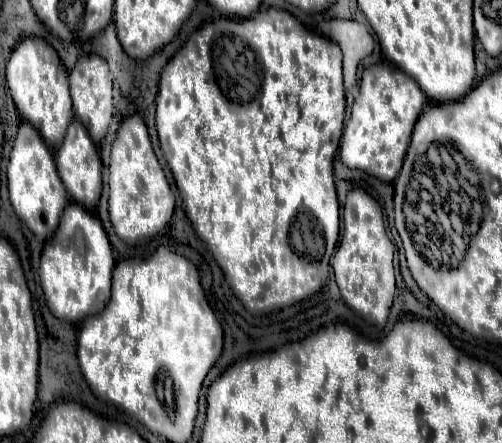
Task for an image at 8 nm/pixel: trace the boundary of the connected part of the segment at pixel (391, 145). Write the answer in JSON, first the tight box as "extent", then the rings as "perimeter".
{"extent":[339,62,425,182],"perimeter":[[[379,62],[363,70],[359,94],[353,102],[349,124],[343,130],[339,158],[345,166],[365,170],[383,182],[391,182],[403,164],[413,124],[421,114],[425,94],[411,76],[405,76],[389,62]]]}

